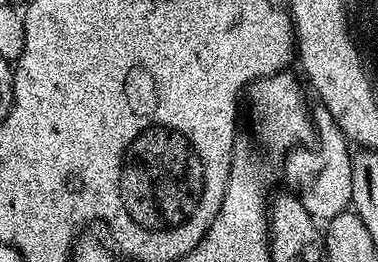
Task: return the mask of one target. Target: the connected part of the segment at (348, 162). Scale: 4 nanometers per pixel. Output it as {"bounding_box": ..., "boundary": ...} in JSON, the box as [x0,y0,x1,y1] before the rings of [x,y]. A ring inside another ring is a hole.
{"bounding_box":[285,103,353,223],"boundary":[[[320,103],[311,111],[317,147],[298,145],[288,152],[285,162],[286,187],[318,222],[325,223],[346,211],[352,204],[353,153],[351,145],[335,119]]]}

